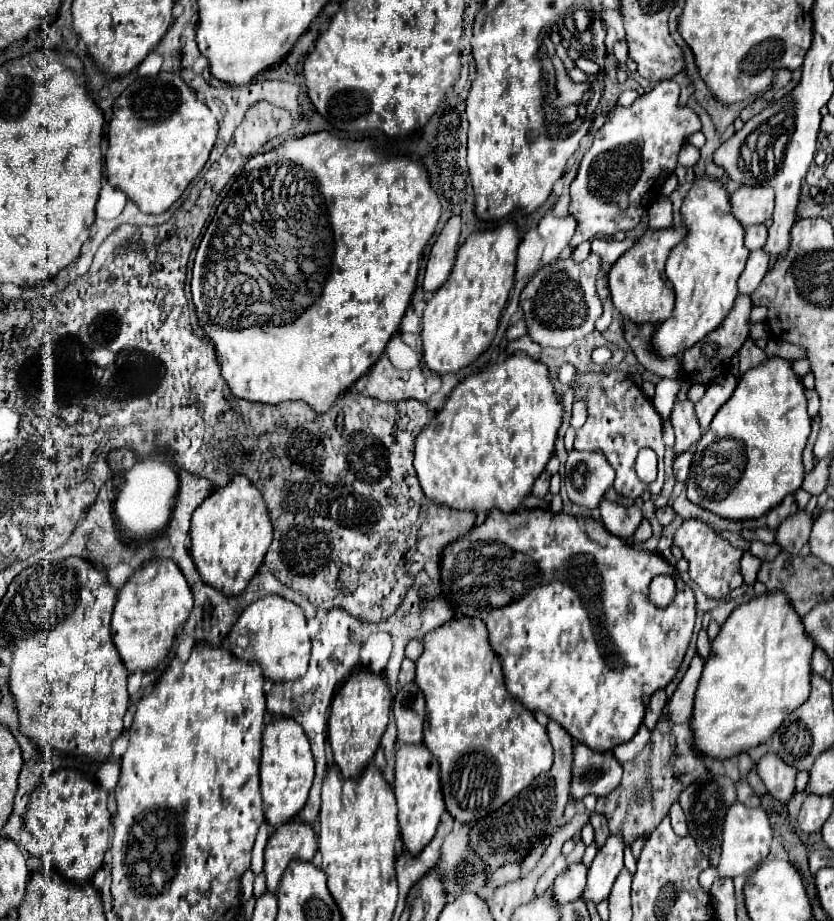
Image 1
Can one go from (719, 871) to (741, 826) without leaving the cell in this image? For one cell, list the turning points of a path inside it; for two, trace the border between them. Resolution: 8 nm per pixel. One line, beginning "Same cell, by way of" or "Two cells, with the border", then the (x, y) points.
Same cell, by way of (734, 850)

